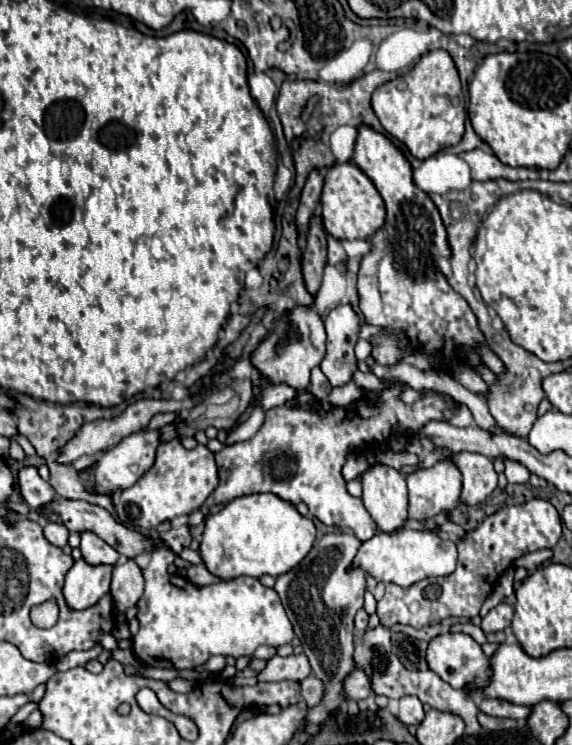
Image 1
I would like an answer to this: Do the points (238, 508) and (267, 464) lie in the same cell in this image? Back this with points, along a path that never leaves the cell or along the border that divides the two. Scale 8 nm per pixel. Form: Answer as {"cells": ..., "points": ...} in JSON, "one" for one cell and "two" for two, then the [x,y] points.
{"cells":"two","points":[[226,504],[240,496],[272,492],[272,494],[280,496],[280,498],[296,505]]}

